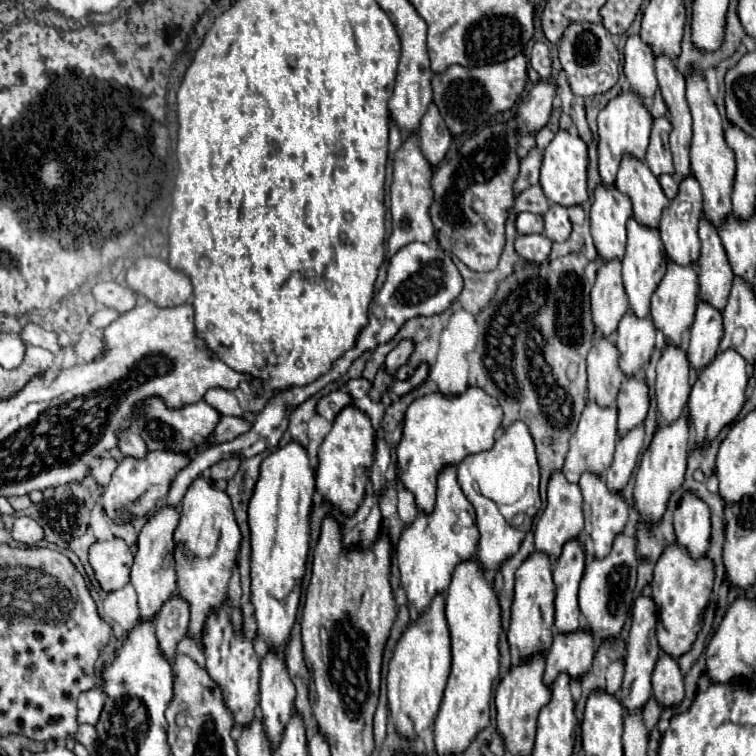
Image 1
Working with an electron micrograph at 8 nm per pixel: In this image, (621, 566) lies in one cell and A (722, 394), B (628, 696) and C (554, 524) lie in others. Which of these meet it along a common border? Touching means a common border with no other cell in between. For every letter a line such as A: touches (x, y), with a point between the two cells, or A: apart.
A: apart
B: touches (631, 606)
C: apart

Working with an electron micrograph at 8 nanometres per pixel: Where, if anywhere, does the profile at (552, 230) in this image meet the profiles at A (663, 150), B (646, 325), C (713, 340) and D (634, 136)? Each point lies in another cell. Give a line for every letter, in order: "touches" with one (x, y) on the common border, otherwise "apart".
A: apart
B: apart
C: apart
D: apart

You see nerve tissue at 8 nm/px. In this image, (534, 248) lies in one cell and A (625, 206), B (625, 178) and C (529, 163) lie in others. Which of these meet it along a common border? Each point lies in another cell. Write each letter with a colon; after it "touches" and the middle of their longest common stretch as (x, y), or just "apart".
A: apart
B: apart
C: apart

